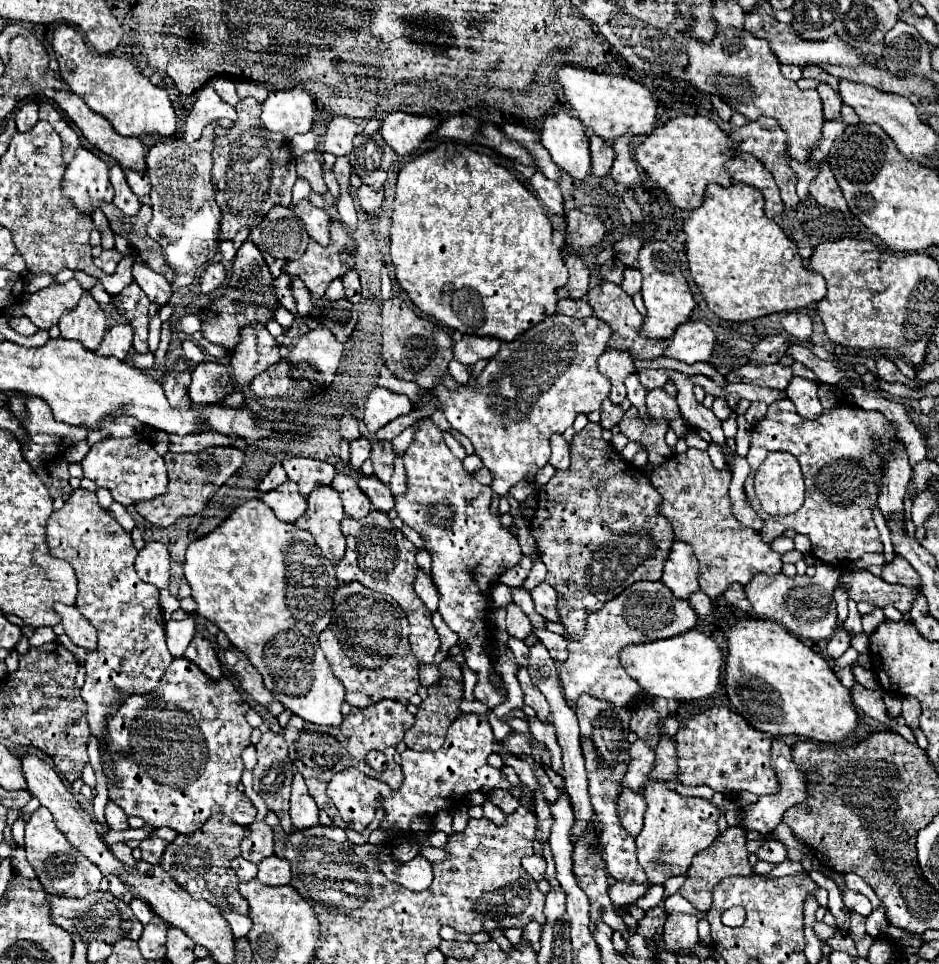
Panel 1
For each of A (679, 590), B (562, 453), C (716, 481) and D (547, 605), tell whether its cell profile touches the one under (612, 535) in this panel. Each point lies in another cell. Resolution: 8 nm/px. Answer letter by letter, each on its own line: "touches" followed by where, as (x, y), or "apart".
A: touches (665, 559)
B: touches (570, 458)
C: touches (659, 504)
D: touches (556, 598)

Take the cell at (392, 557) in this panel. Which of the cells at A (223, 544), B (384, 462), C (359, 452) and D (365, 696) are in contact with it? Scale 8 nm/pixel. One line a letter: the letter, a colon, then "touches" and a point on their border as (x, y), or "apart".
A: touches (335, 574)
B: apart
C: apart
D: touches (397, 604)

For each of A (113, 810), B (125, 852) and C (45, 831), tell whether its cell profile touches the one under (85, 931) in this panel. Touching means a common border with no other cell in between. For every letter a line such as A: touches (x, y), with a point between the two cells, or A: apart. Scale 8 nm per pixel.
A: apart
B: apart
C: touches (73, 896)

